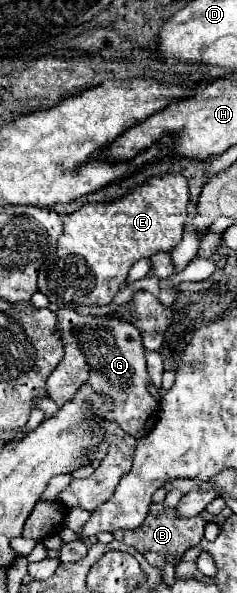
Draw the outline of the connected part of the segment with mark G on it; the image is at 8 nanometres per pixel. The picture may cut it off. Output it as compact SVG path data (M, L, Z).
M63 308L57 312L57 336L63 340L65 354L47 380L49 398L61 406L87 382L99 394L113 398L113 410L105 420L117 422L133 438L147 436L159 414L159 404L147 390L149 372L139 330L117 314L83 316Z

